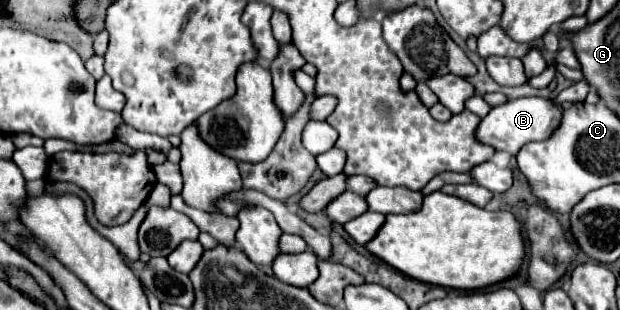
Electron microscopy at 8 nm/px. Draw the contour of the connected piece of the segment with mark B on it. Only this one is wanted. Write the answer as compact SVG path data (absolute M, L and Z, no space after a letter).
M537 96L507 100L505 104L491 108L491 112L479 122L479 126L475 130L475 138L481 144L491 146L497 152L509 152L515 156L527 142L545 140L559 126L561 112L563 112L561 106L553 106L551 100L537 98Z

